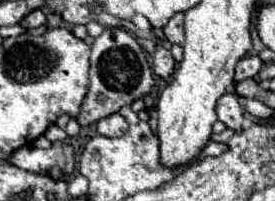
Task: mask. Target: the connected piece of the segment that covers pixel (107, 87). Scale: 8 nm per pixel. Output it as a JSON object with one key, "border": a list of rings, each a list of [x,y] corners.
{"border":[[[121,26],[105,28],[91,46],[91,72],[89,72],[89,92],[83,100],[79,122],[81,126],[97,124],[101,118],[115,114],[121,106],[129,106],[133,100],[145,96],[153,86],[153,72],[149,66],[149,58],[137,38]]]}

